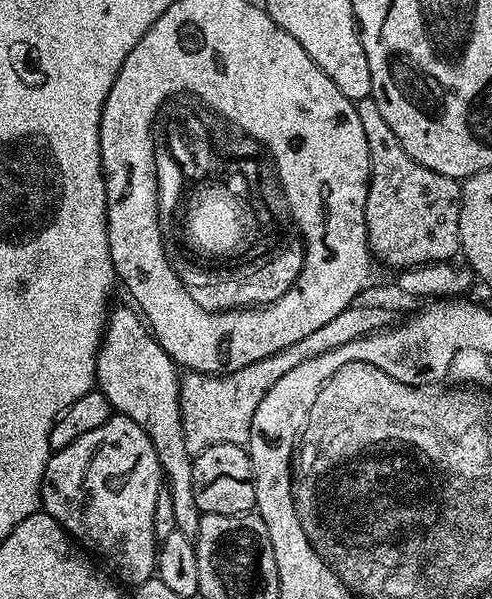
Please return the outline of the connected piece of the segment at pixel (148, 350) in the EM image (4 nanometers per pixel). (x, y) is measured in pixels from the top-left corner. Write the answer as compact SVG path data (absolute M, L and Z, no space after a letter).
M115 306L109 312L96 355L96 382L99 392L106 395L117 414L134 419L150 435L166 487L171 491L176 530L194 539L202 514L194 500L193 458L186 451L184 440L179 405L180 373L175 361L131 306Z

